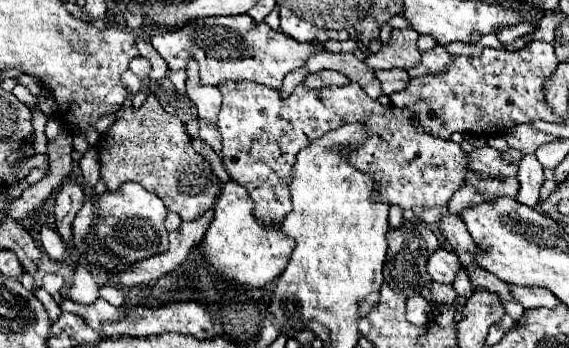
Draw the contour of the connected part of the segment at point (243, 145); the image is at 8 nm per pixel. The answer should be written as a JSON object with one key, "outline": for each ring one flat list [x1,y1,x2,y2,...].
{"outline":[[248,82,240,86,224,84,220,92,222,108,218,114,218,130,222,134,222,162,230,178,250,192,256,218,264,224,280,224,292,210,292,196,288,194,296,154,330,130,344,126,348,120,364,122,368,132,372,132,360,146,360,152,352,154,352,164,362,172,372,172,378,184,376,200,400,204,402,208,446,208,452,194,464,188,466,176,472,172,468,166,470,154,466,154,460,144,432,138,424,132,418,116,410,108,382,106,356,82,324,90,298,86,290,98,280,98,278,90]]}

